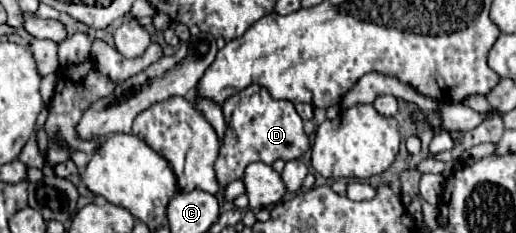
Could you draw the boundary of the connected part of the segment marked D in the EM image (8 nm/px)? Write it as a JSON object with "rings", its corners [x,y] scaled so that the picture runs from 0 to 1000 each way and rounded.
{"rings":[[[494,356],[463,391],[452,433],[455,459],[440,511],[440,588],[428,614],[424,682],[417,691],[417,742],[428,803],[467,768],[475,751],[475,708],[486,708],[490,691],[517,708],[529,708],[533,682],[564,691],[579,682],[603,631],[599,588],[587,562],[587,519],[564,433],[537,433],[514,373]]]}

